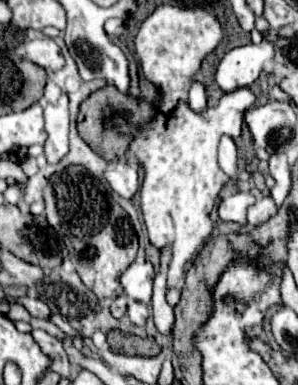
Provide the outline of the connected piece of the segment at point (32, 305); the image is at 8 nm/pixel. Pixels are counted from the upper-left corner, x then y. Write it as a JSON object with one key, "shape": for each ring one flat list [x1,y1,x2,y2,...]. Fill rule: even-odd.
{"shape":[[26,299,24,301,26,309,34,315,34,317,42,317,42,319,50,319,50,309,44,301,38,301,38,299]]}

